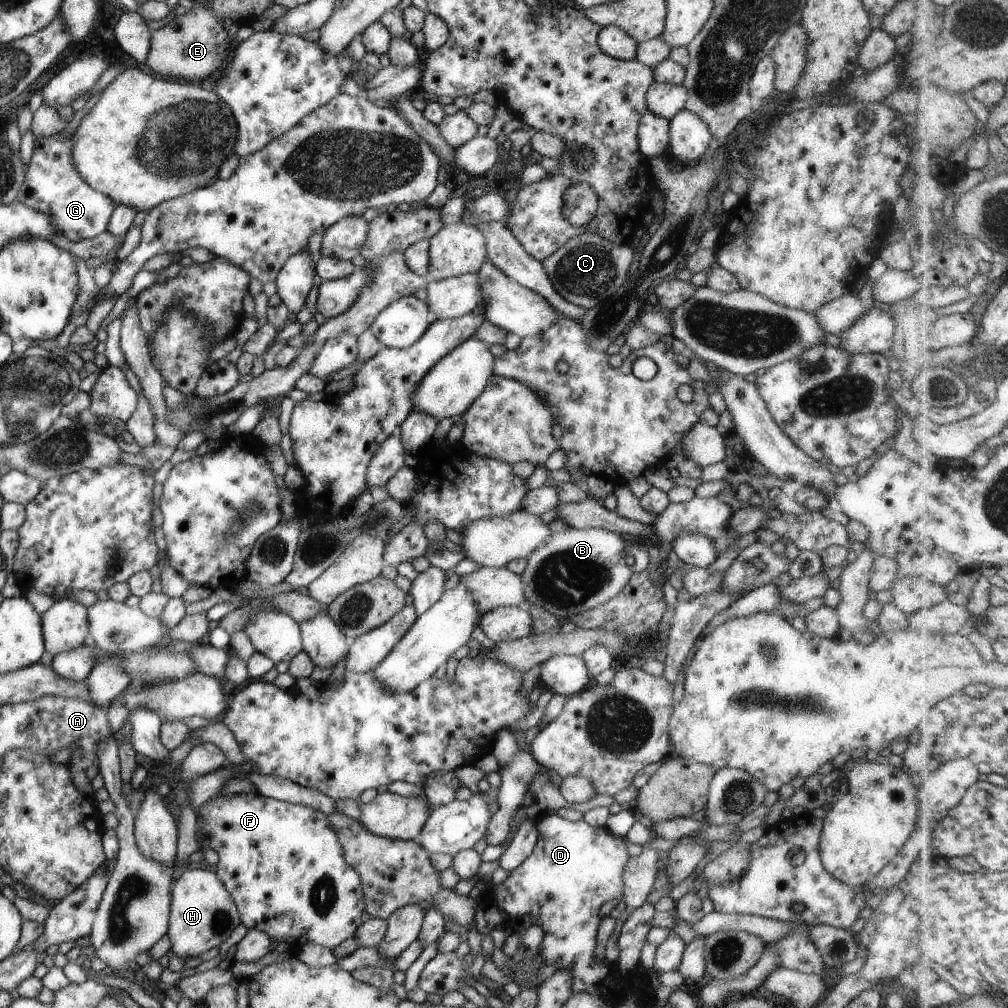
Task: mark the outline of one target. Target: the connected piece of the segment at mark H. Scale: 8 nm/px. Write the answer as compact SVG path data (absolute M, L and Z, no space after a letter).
M187 869L174 881L166 933L171 940L171 950L181 959L187 961L211 948L227 945L232 942L231 934L240 924L237 904L217 873Z

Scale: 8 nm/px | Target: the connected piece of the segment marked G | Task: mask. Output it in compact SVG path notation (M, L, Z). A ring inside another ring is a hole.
M56 135L36 137L24 182L15 200L35 211L48 214L55 230L76 242L94 238L107 230L111 214L118 204L80 178L71 152L71 138L60 140Z

